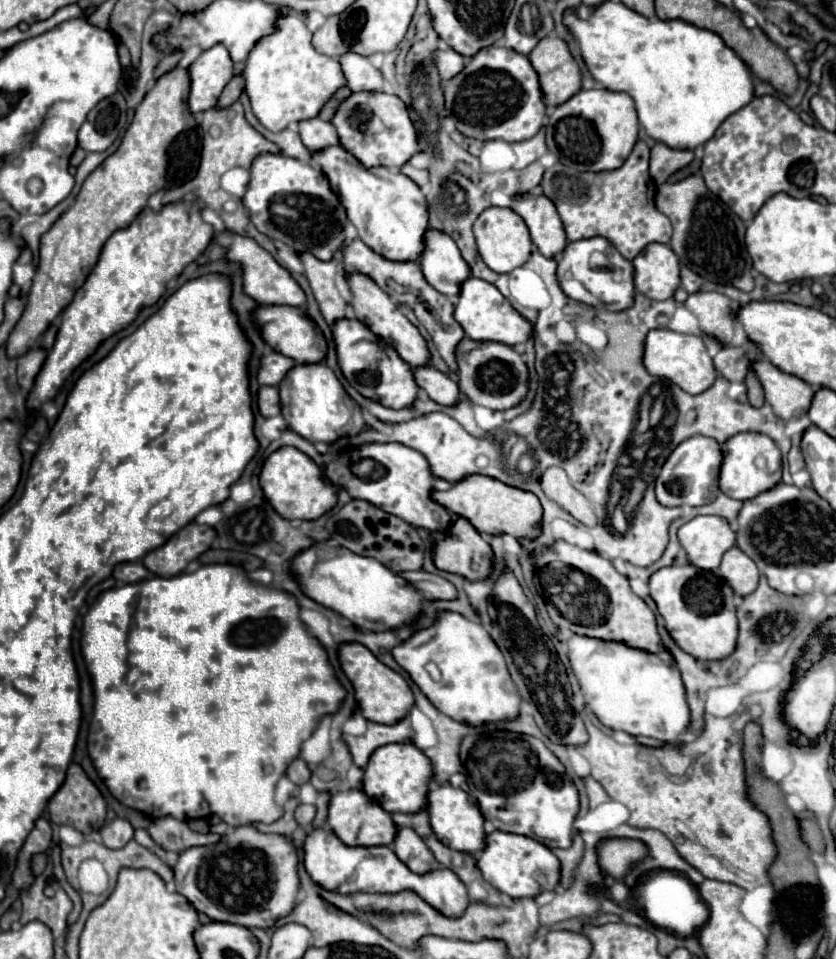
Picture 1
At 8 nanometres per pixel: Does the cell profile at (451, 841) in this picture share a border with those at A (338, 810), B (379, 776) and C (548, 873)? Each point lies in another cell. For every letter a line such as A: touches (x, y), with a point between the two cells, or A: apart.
A: apart
B: touches (426, 797)
C: touches (485, 844)

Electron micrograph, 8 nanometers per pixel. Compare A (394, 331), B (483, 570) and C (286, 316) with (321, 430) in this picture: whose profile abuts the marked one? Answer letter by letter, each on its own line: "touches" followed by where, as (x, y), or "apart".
A: apart
B: apart
C: touches (309, 363)

